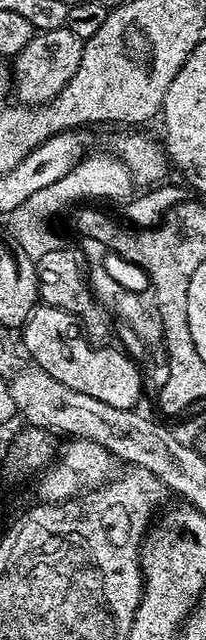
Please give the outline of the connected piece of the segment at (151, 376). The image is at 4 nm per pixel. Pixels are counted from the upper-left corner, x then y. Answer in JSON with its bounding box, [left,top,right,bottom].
[88,266,168,396]

